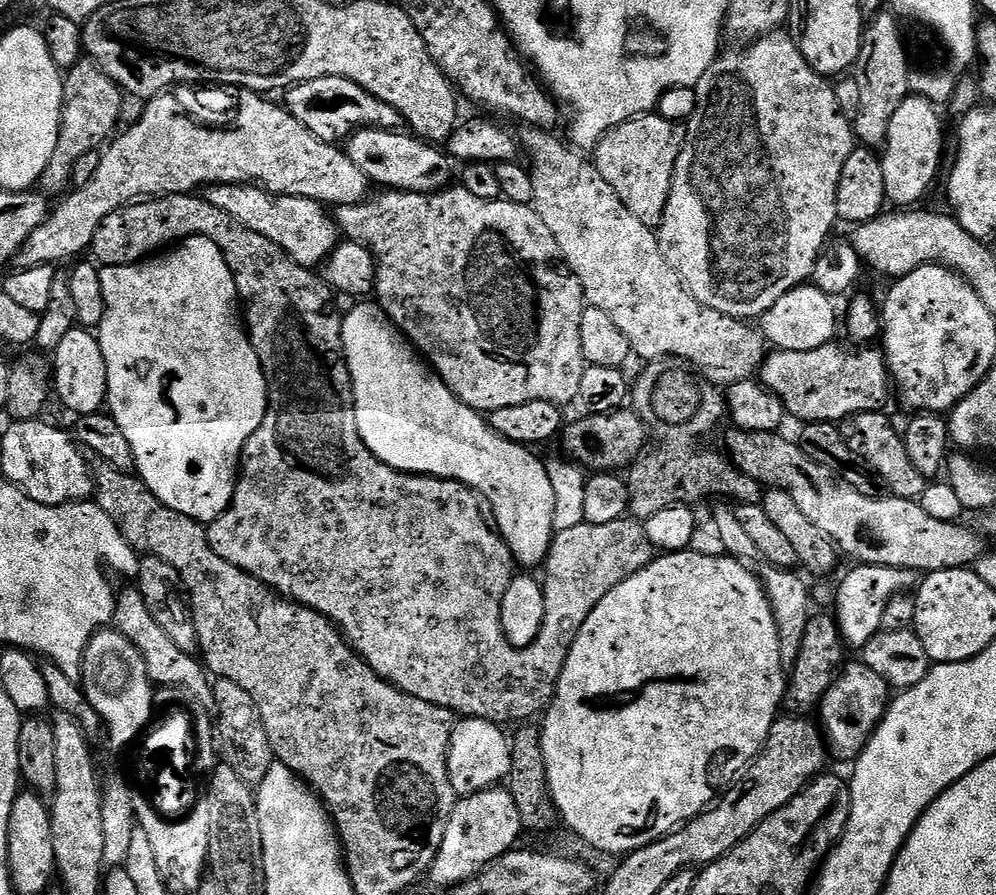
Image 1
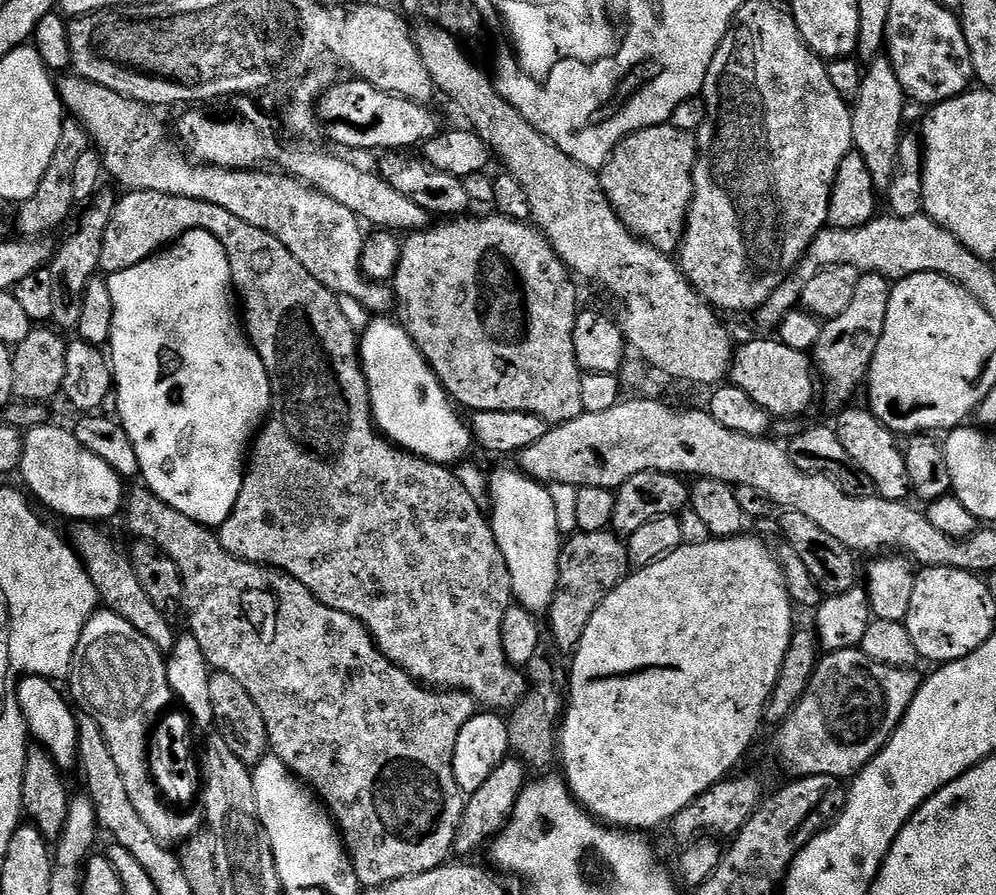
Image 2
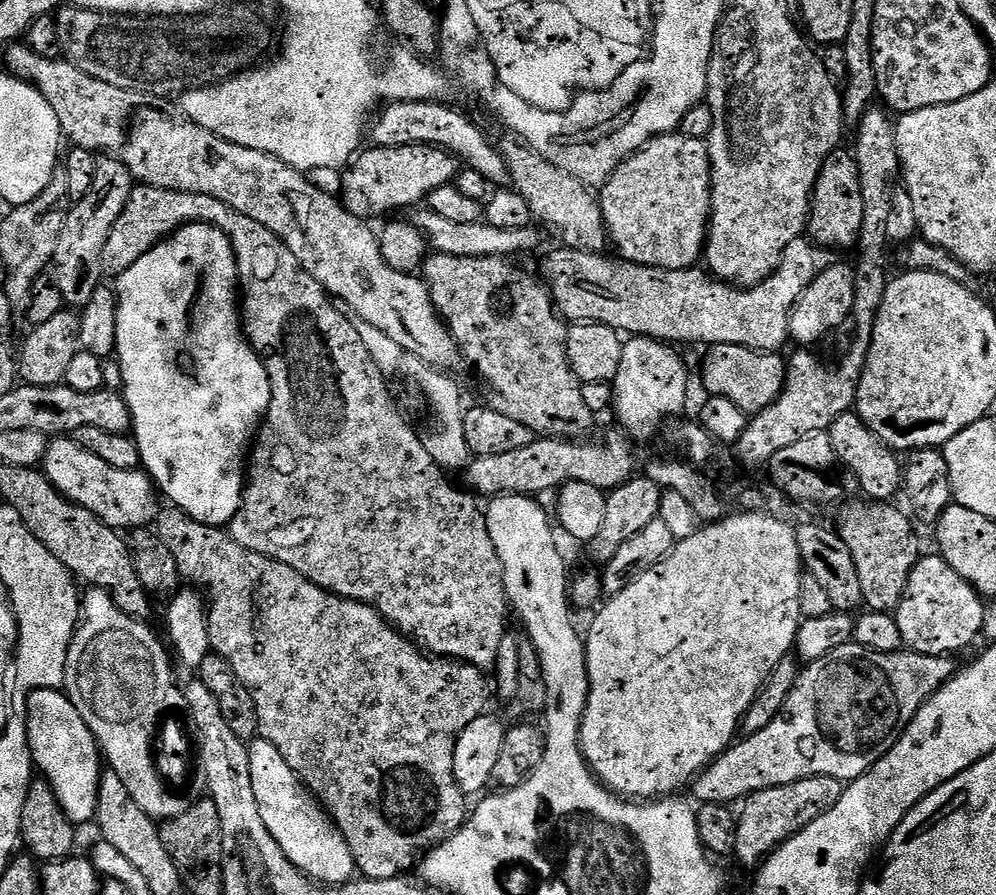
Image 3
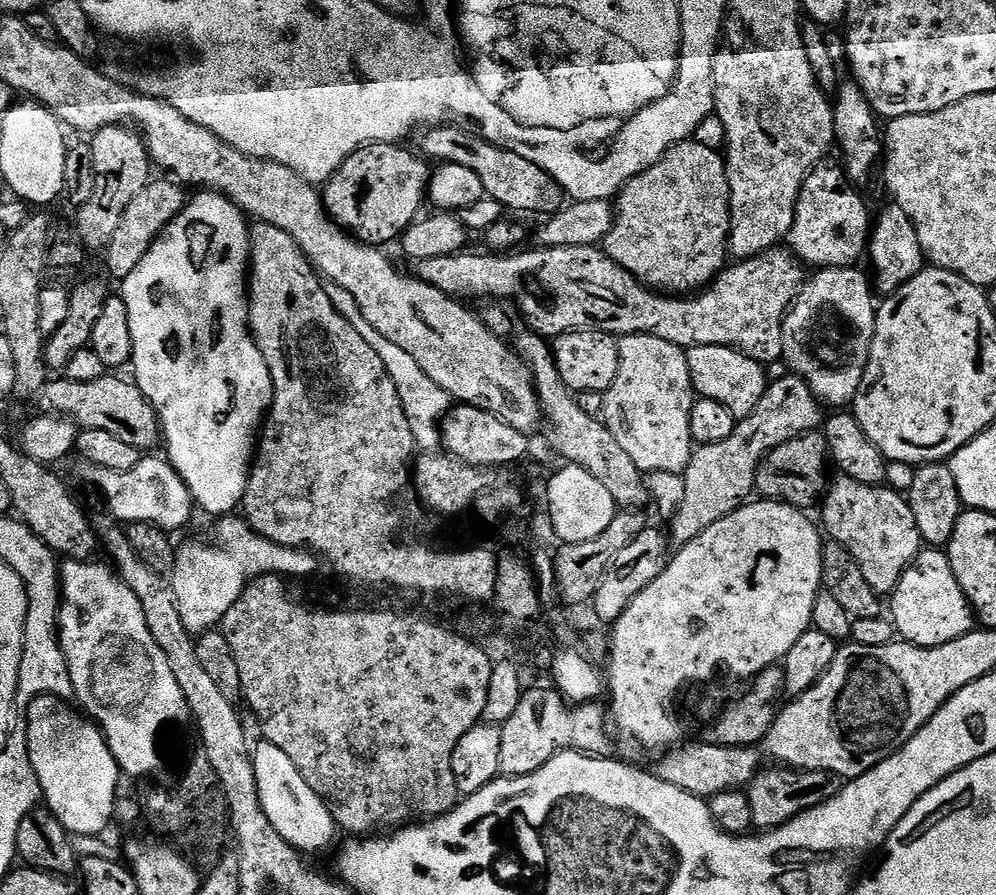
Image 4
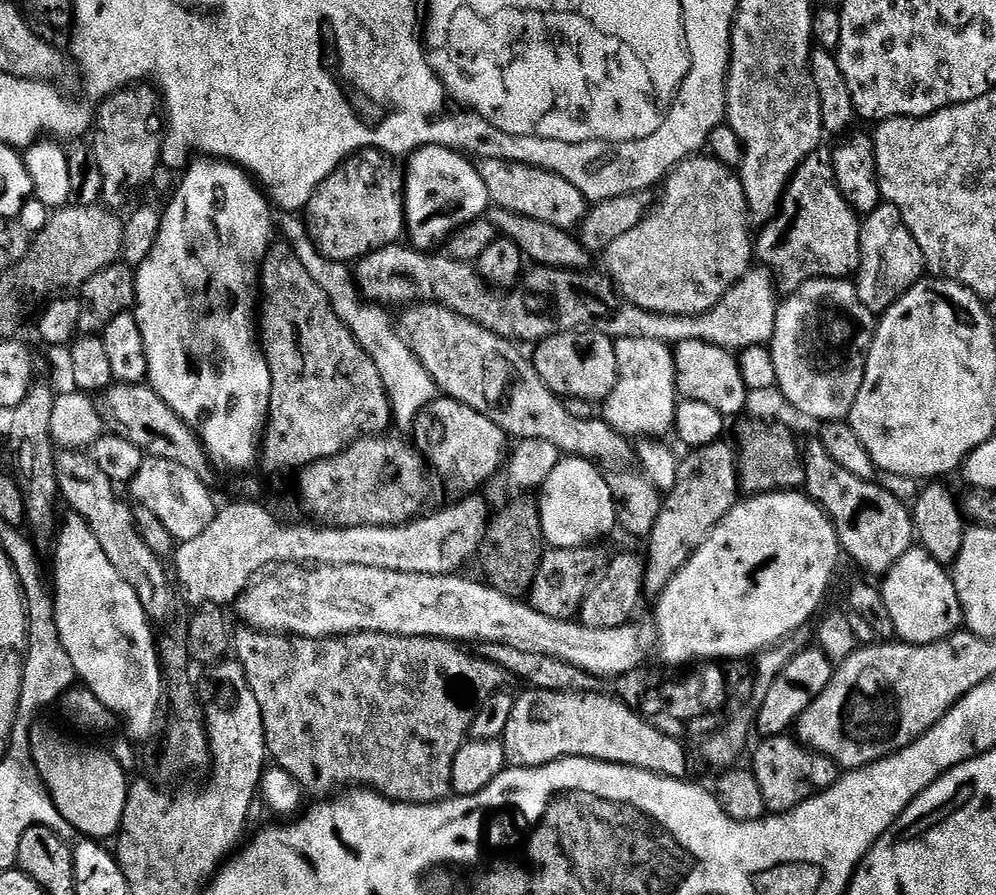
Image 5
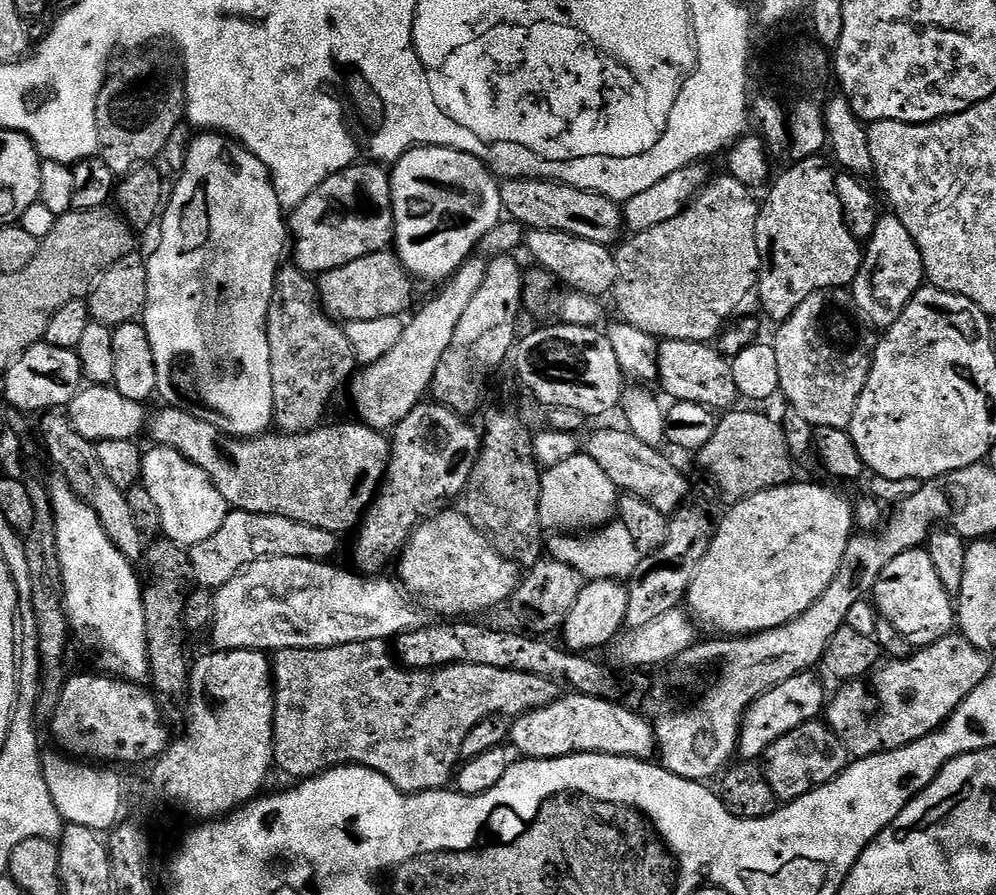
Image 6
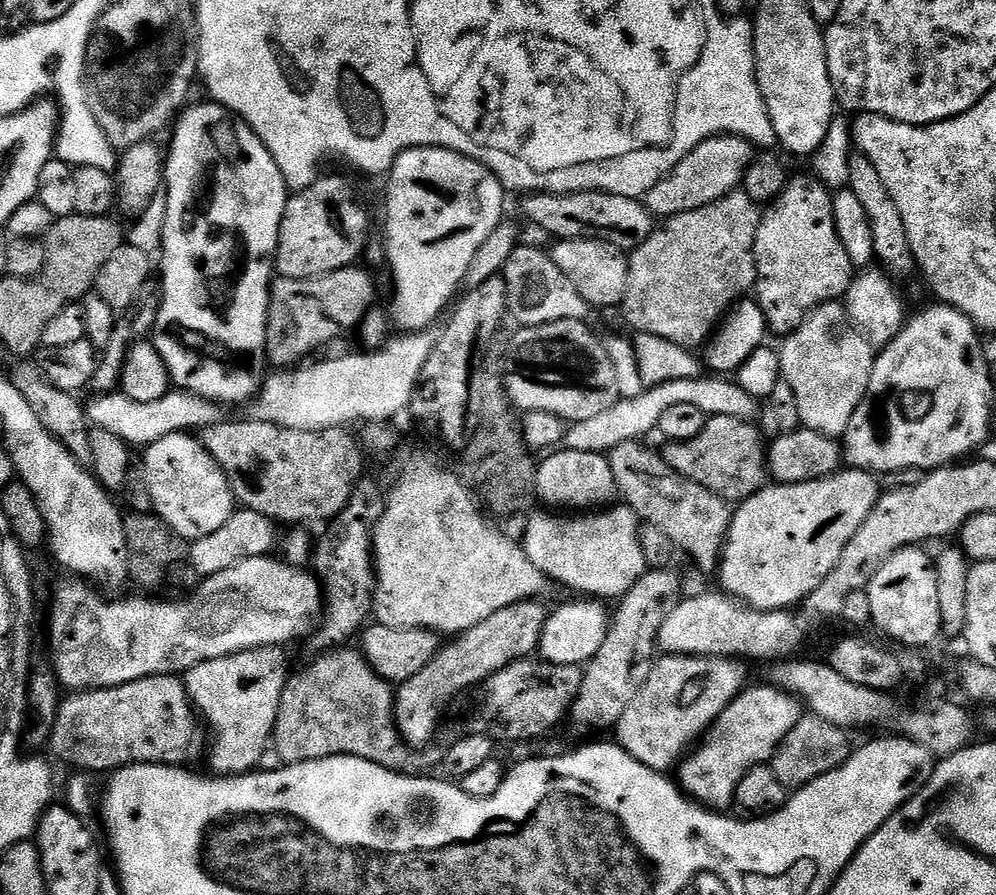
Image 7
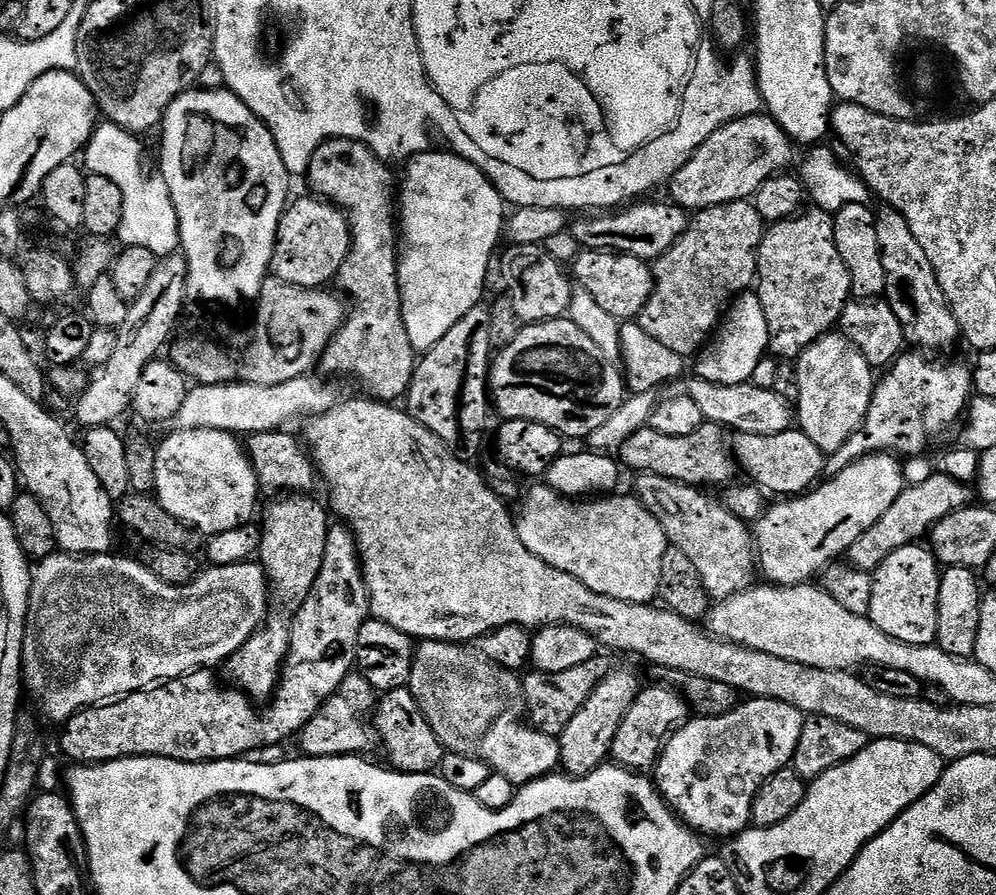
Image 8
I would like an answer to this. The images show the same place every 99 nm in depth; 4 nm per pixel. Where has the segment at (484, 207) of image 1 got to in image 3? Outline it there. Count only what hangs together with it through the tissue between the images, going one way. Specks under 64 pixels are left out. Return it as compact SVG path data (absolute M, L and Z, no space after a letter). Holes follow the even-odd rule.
M432 254L422 265L422 279L448 332L456 340L463 359L476 367L482 383L488 387L487 407L522 422L536 438L563 438L579 441L592 428L594 413L582 399L580 379L568 361L566 338L569 325L556 311L552 293L547 284L523 272L511 259L502 256L490 258L462 258Z

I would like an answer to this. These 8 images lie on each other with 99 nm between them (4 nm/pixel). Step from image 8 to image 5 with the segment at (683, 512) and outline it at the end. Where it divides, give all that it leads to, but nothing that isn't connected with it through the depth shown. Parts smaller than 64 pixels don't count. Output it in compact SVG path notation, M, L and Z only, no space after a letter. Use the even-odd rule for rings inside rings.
M420 302L415 306L409 307L408 312L404 317L399 317L398 324L402 329L403 335L406 337L408 346L412 350L412 355L424 365L425 370L432 375L432 380L436 384L437 389L445 397L462 402L466 406L470 406L474 410L478 410L486 418L490 418L494 422L498 422L498 426L503 432L508 433L509 437L515 438L517 441L526 439L546 439L548 442L552 442L560 448L561 453L569 456L580 456L584 460L590 460L593 462L601 462L600 460L609 460L612 466L624 466L628 459L633 459L634 456L634 444L629 437L618 434L603 418L597 418L595 420L587 420L586 418L574 418L570 414L570 410L566 410L564 400L557 396L556 393L548 389L545 384L537 376L536 370L531 359L524 360L524 356L511 344L503 335L491 332L488 328L483 328L482 325L476 324L472 320L468 320L465 316L459 316L457 312L451 312L449 308L445 308L435 302Z

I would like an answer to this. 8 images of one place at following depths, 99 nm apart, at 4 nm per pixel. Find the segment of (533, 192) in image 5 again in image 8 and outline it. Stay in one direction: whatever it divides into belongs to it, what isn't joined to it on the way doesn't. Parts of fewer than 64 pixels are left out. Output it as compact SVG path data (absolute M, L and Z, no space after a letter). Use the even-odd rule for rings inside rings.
M636 202L611 214L581 215L584 216L581 220L571 221L572 237L584 250L619 252L621 256L633 256L645 262L654 262L662 254L666 254L666 250L670 250L670 246L674 246L678 238L682 238L682 234L688 228L690 216L680 205L671 202L644 203L648 202Z

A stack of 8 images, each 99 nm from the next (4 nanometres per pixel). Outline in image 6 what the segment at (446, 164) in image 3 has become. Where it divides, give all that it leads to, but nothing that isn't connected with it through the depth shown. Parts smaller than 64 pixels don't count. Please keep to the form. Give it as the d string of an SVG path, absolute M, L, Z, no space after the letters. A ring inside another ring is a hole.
M357 162L326 178L290 212L290 236L296 239L295 267L305 274L323 274L366 254L383 252L396 230L392 213L392 182L376 162Z

